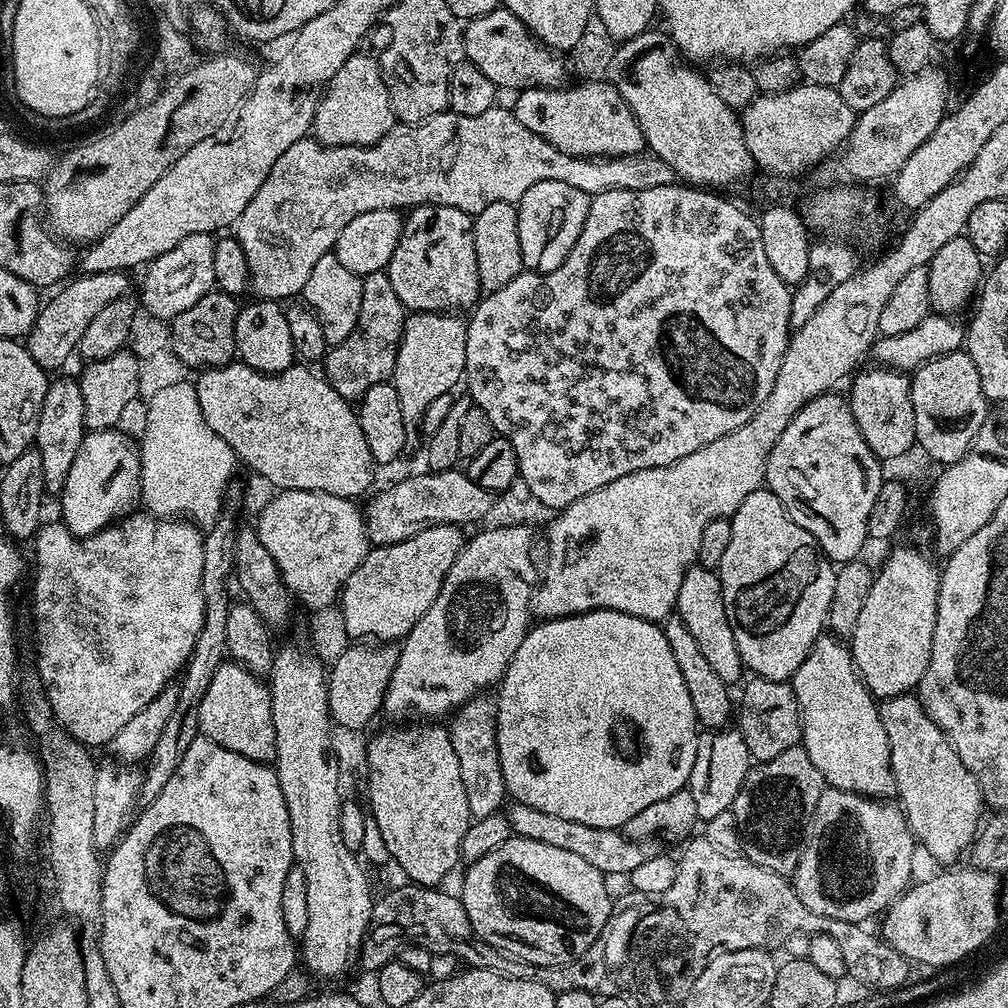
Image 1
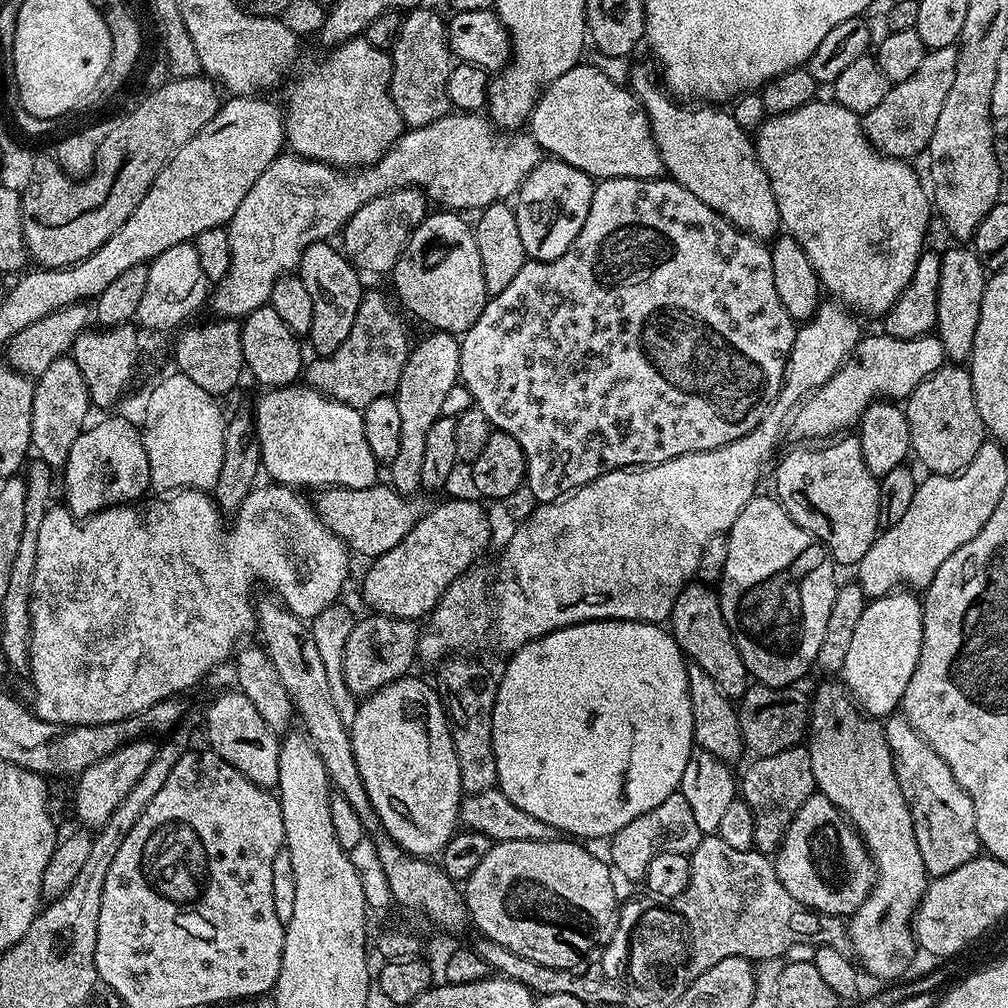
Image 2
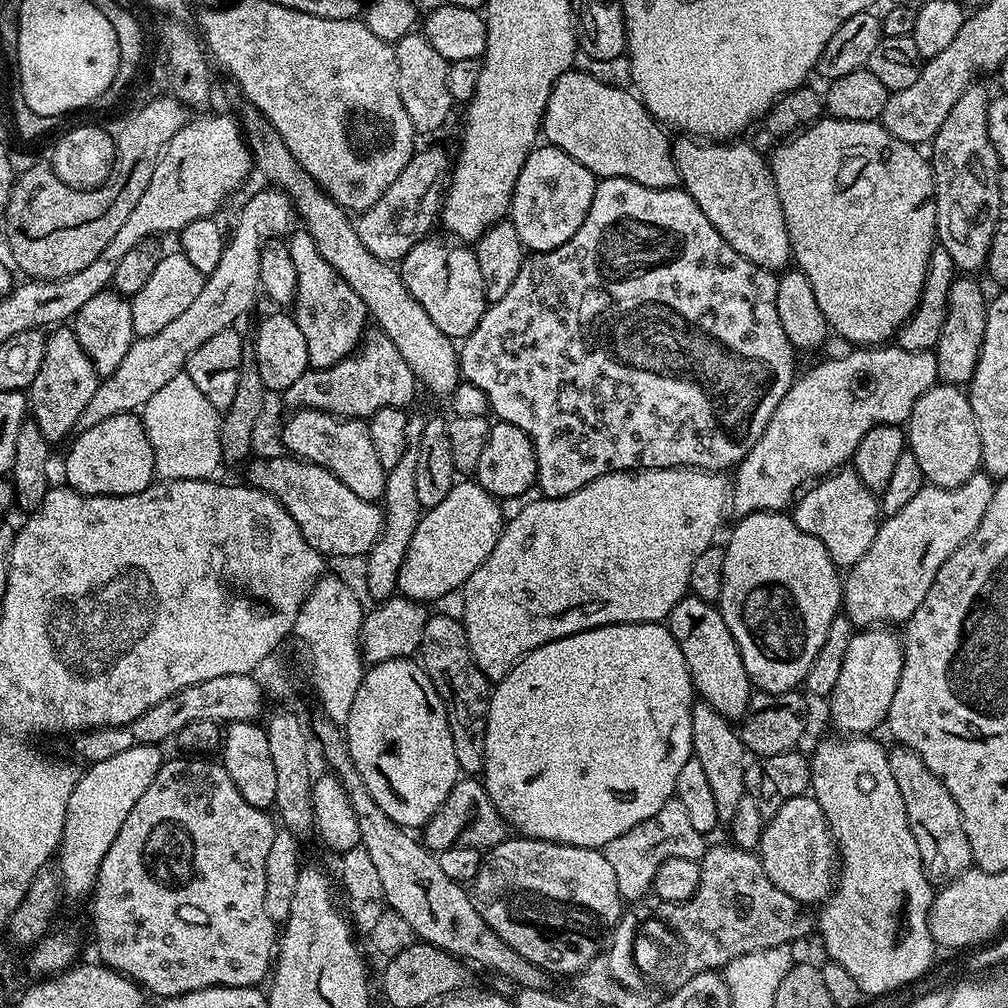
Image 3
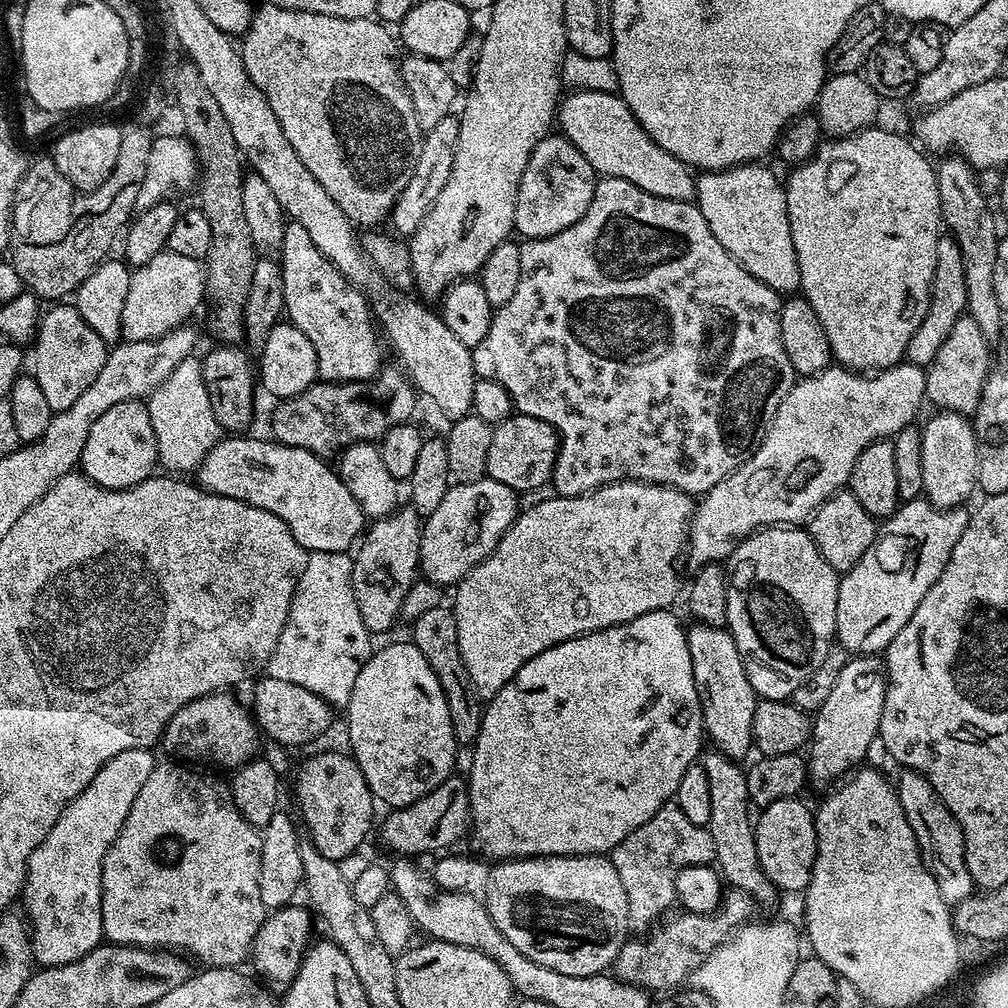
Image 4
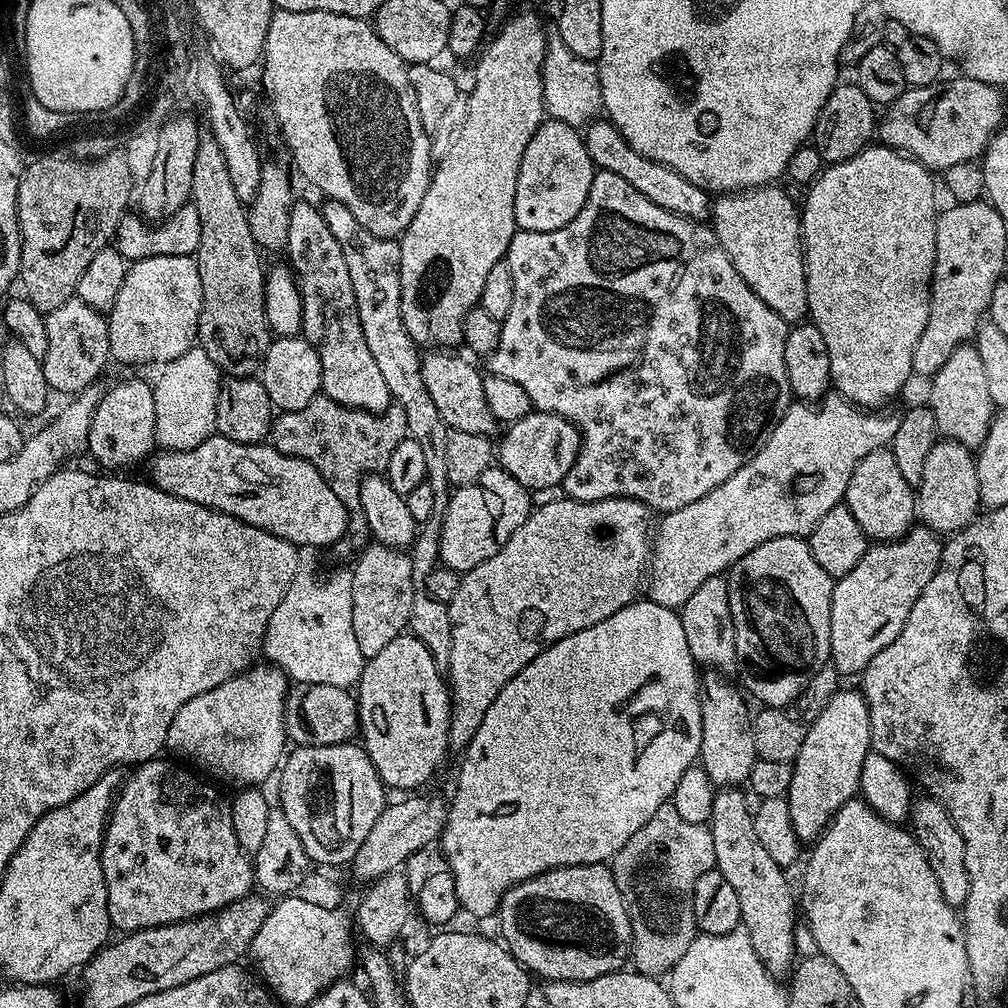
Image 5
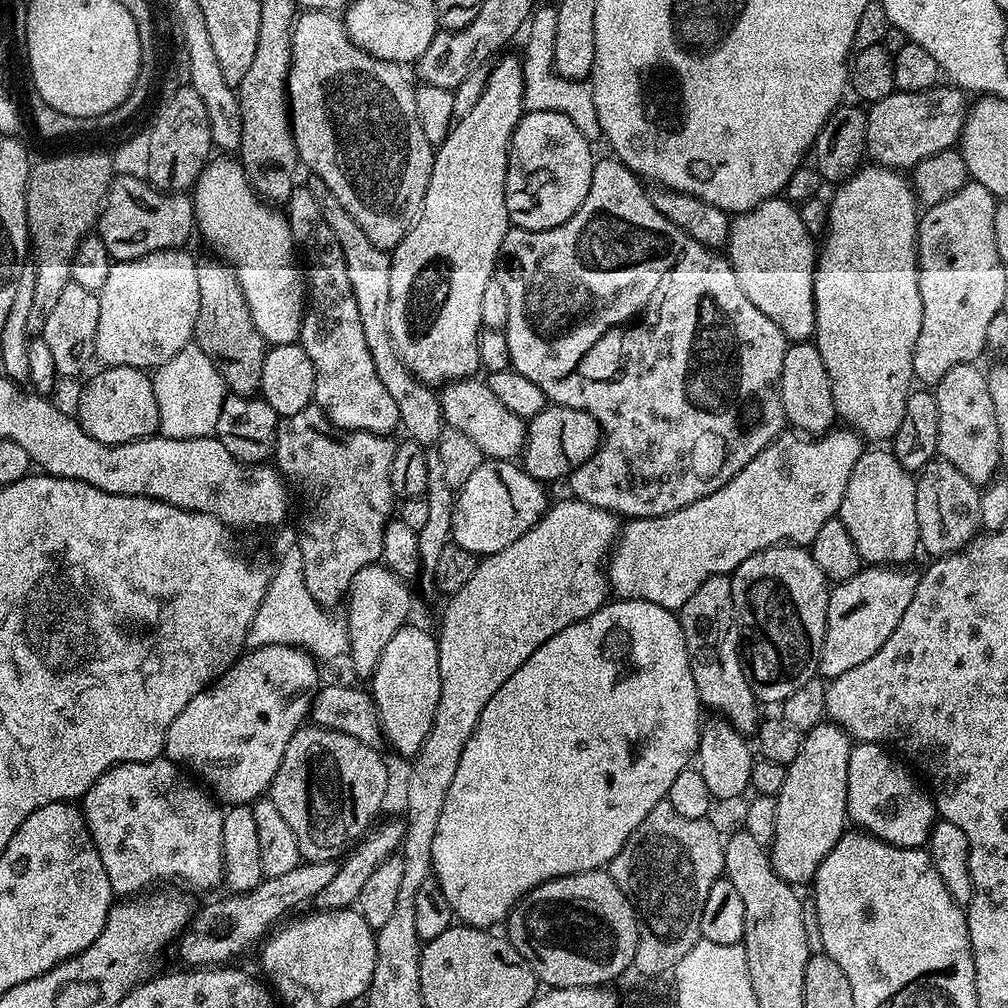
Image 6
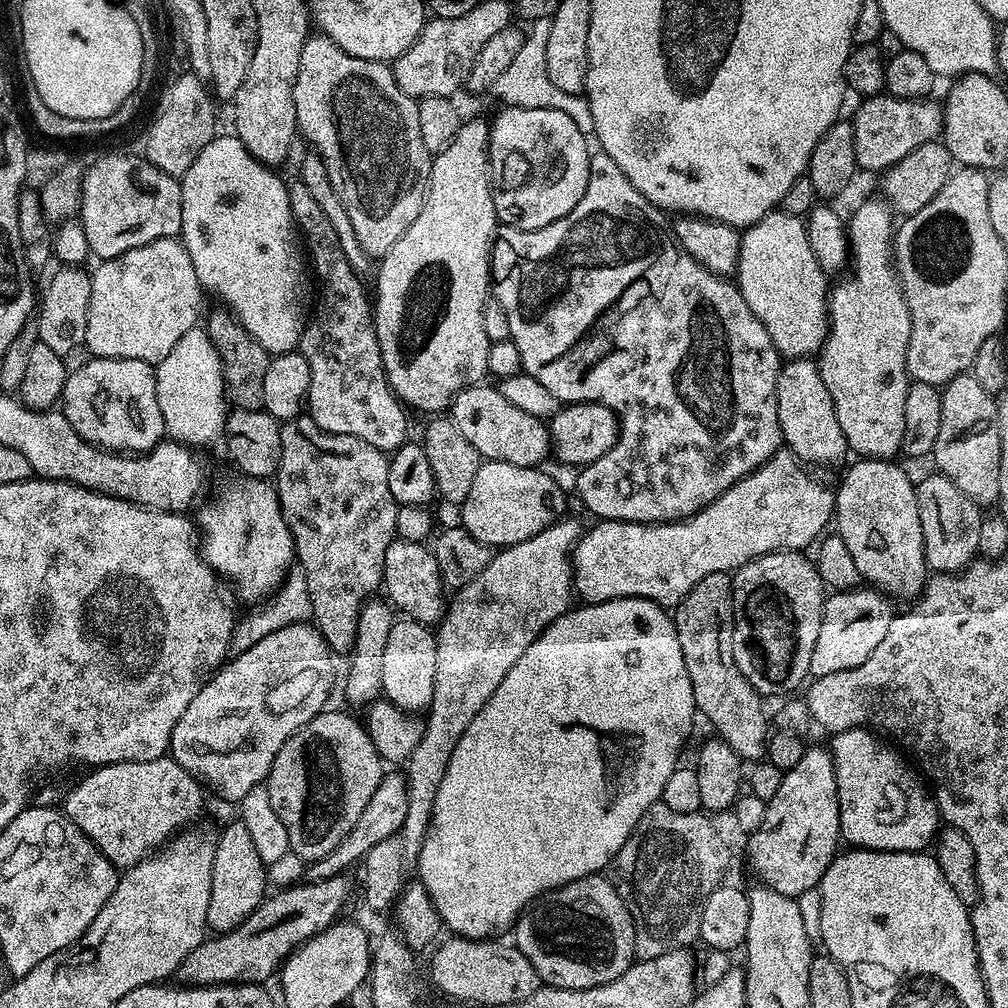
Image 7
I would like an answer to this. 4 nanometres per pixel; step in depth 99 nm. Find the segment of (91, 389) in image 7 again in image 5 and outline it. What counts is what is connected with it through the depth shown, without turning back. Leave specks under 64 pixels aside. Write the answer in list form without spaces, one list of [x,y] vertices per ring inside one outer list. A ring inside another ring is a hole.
[[[124,380],[109,387],[92,415],[87,455],[92,455],[104,467],[101,469],[124,470],[120,468],[128,468],[139,460],[147,461],[156,447],[152,384],[144,380]]]

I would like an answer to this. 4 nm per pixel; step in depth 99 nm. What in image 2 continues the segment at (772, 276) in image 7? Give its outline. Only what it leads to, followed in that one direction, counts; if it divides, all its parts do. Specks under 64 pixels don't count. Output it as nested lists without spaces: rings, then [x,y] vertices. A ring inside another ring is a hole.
[[[640,64],[631,69],[630,72],[630,88],[636,93],[636,97],[644,103],[644,113],[650,118],[650,126],[654,134],[654,142],[660,151],[660,157],[664,163],[667,175],[676,183],[681,184],[686,190],[690,190],[690,194],[694,194],[694,198],[702,198],[702,202],[706,202],[706,206],[710,206],[719,216],[725,216],[727,220],[732,222],[736,228],[741,232],[746,232],[750,236],[756,237],[758,240],[765,242],[771,241],[773,237],[781,231],[782,225],[780,223],[780,211],[778,210],[778,202],[774,202],[774,190],[770,190],[770,178],[766,178],[766,170],[760,165],[760,159],[756,157],[756,146],[753,137],[745,131],[742,126],[735,121],[733,113],[726,110],[723,112],[723,107],[720,106],[693,106],[688,102],[677,102],[656,80],[652,77],[652,72],[646,65]]]

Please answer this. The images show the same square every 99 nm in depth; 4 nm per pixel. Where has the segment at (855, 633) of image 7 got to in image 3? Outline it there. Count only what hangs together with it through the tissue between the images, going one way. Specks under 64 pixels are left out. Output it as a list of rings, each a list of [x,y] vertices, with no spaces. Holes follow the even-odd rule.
[[[978,471],[957,488],[926,486],[918,490],[918,495],[904,509],[887,517],[878,534],[874,534],[870,550],[843,577],[842,612],[848,621],[860,630],[907,622],[914,610],[922,606],[922,598],[934,586],[934,578],[938,578],[938,570],[942,570],[946,558],[980,529],[993,487],[993,477]]]

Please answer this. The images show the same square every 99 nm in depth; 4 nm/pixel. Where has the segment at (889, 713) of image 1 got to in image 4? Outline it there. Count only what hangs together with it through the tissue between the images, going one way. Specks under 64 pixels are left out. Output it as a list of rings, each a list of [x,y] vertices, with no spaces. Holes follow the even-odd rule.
[[[907,770],[899,774],[900,781],[897,779],[894,784],[896,796],[900,799],[900,805],[906,814],[906,822],[910,822],[910,830],[914,830],[920,856],[924,859],[934,882],[938,882],[938,894],[942,894],[949,906],[960,904],[974,892],[970,870],[966,870],[964,831],[961,830],[952,811],[944,805],[942,798],[938,798],[934,786],[930,786],[925,776]]]

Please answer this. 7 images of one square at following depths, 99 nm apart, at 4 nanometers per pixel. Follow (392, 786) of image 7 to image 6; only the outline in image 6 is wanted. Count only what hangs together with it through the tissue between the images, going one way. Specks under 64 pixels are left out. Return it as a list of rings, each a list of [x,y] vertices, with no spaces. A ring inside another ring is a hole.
[[[310,860],[294,866],[286,874],[278,874],[261,879],[260,885],[250,892],[225,895],[225,900],[216,900],[204,909],[197,911],[188,922],[188,927],[180,933],[180,956],[188,966],[220,966],[231,956],[248,947],[258,939],[278,916],[284,915],[288,908],[298,904],[315,901],[327,884],[333,880],[340,869],[336,860]]]

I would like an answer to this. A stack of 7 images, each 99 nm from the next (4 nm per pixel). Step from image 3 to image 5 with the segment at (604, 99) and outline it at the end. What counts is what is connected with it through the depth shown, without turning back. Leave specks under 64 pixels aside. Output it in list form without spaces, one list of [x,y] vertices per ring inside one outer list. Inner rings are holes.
[[[600,118],[587,125],[583,138],[597,169],[626,178],[626,182],[630,182],[630,186],[634,186],[638,194],[646,194],[646,198],[650,198],[654,206],[662,206],[662,210],[670,210],[675,216],[685,216],[693,222],[704,222],[711,217],[713,197],[706,190],[694,186],[694,182],[689,182],[687,178],[682,178],[682,174],[670,170],[670,166],[638,154],[634,146],[630,146],[626,138],[622,138],[611,120]]]

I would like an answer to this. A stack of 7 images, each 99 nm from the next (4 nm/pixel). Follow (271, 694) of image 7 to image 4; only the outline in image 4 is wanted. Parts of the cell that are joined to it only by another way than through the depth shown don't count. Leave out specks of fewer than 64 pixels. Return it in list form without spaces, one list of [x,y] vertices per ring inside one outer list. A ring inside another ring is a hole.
[[[223,691],[203,696],[182,706],[182,710],[178,710],[174,718],[170,718],[162,737],[162,748],[172,755],[169,757],[184,762],[201,760],[204,764],[213,760],[227,770],[235,770],[257,755],[256,747],[262,741],[257,723],[245,705],[244,709],[234,697],[228,695],[232,694]]]

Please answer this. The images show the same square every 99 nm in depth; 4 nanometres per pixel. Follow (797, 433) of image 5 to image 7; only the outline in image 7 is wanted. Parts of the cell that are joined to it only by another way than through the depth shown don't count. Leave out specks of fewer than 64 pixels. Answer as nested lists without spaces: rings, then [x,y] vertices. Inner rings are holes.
[[[782,446],[761,468],[756,468],[749,476],[741,478],[737,484],[730,486],[730,490],[723,492],[713,504],[707,504],[701,512],[694,513],[687,520],[673,520],[671,524],[631,524],[625,520],[600,520],[596,522],[596,525],[589,532],[587,529],[581,535],[580,541],[577,542],[571,555],[574,569],[574,588],[579,599],[581,596],[581,601],[584,604],[601,604],[607,600],[642,598],[643,600],[653,600],[655,604],[661,606],[675,606],[684,599],[686,594],[690,594],[690,590],[694,590],[694,586],[698,586],[698,582],[702,582],[702,578],[706,578],[706,574],[731,573],[746,562],[753,560],[755,556],[765,556],[768,552],[779,552],[781,550],[804,550],[807,544],[809,546],[815,545],[825,535],[826,529],[824,527],[827,524],[829,527],[833,523],[836,511],[836,493],[831,487],[828,489],[822,481],[815,480],[807,471],[811,472],[801,461],[796,459],[790,449]]]

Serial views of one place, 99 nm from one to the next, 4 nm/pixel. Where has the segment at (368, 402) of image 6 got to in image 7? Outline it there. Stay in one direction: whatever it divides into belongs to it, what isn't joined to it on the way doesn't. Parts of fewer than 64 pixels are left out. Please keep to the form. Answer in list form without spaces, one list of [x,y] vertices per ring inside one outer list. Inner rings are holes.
[[[292,182],[288,184],[288,197],[311,271],[315,279],[320,279],[320,301],[315,301],[298,345],[310,366],[307,415],[322,430],[362,438],[362,442],[391,454],[409,439],[408,416],[384,373],[369,289],[364,289],[361,273],[350,266],[330,218],[318,207],[310,190],[302,183]]]

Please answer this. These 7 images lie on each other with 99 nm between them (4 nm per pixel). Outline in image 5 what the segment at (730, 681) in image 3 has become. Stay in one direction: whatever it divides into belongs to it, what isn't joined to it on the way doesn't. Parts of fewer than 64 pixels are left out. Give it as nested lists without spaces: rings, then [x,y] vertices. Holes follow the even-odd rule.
[[[715,670],[703,673],[700,697],[702,746],[698,764],[706,770],[706,774],[710,774],[713,784],[717,786],[743,785],[758,759],[754,750],[753,713],[748,712],[749,701],[745,693],[737,688],[728,681],[728,678]]]

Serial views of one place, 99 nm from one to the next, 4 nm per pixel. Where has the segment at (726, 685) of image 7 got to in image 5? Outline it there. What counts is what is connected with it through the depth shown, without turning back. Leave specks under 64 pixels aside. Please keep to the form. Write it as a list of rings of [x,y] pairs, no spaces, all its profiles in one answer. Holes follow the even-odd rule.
[[[723,575],[711,576],[686,598],[686,602],[678,610],[682,631],[686,634],[686,646],[690,646],[690,654],[696,659],[697,665],[721,674],[737,667],[736,631],[734,618],[730,614],[730,594],[728,582]]]

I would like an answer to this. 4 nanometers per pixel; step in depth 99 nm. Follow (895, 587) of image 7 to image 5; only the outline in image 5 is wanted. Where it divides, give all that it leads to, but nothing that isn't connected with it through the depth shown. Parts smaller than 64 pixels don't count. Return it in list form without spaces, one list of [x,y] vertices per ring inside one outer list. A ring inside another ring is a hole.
[[[881,450],[866,454],[858,466],[854,466],[854,474],[850,478],[850,486],[846,486],[843,503],[848,505],[850,514],[868,533],[872,542],[887,542],[901,539],[910,525],[917,519],[917,493],[910,490],[906,478],[900,476],[898,462],[892,460],[891,451]]]

